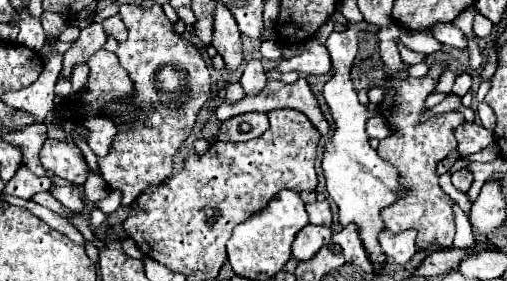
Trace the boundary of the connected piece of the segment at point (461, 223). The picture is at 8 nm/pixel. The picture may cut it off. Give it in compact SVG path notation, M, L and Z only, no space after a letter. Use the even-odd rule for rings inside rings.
M454 203L452 208L455 215L456 227L453 246L456 248L470 248L471 246L474 246L475 239L467 215L461 210L457 203Z

